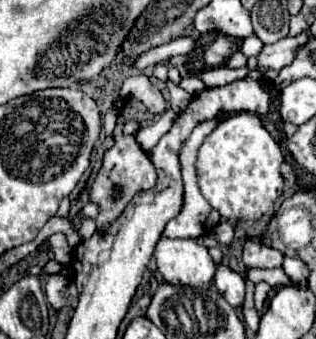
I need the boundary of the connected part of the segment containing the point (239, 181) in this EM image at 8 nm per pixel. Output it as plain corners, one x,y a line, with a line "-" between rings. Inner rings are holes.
237,112
219,122
205,138
197,154
195,170
201,194
223,218
259,220
263,214
273,212
275,202
281,196
281,164
281,148
265,130
263,122
251,112

